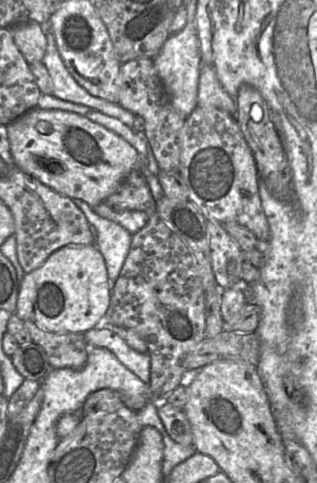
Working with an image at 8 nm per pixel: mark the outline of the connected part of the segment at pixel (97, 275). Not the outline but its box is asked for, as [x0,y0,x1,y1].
[16,244,111,333]

